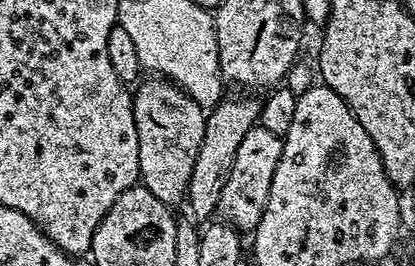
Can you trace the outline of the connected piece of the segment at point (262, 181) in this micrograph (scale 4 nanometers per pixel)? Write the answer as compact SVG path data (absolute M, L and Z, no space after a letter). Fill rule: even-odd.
M255 126L248 130L240 150L236 150L236 162L232 162L232 174L220 193L217 215L225 223L233 224L239 233L253 233L254 227L264 218L264 206L268 206L268 190L272 190L272 174L276 174L276 162L280 162L282 137Z

